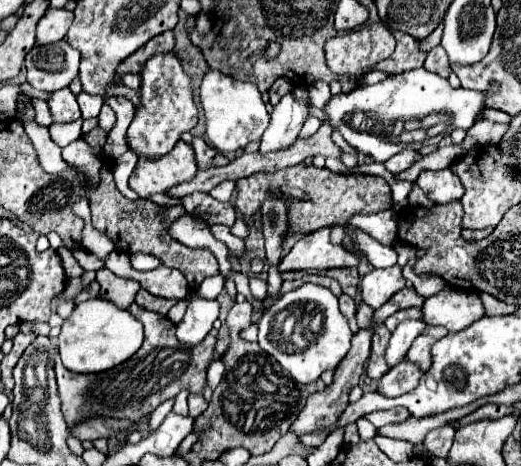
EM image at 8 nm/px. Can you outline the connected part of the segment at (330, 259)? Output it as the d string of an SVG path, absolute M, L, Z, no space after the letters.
M321 228L317 232L303 236L281 260L279 272L359 266L359 256L351 250L345 250L341 244L333 246L329 240L329 232L331 228Z

